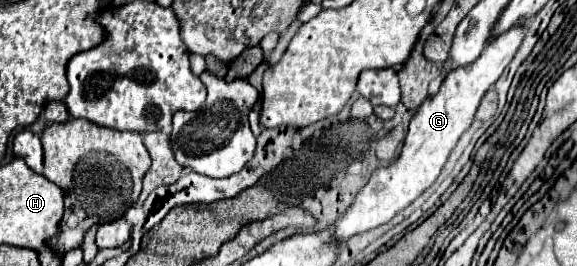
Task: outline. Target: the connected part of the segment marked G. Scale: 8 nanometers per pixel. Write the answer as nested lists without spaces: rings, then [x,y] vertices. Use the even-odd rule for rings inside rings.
[[[517,26],[501,34],[483,50],[483,54],[473,64],[453,70],[451,74],[445,76],[439,92],[431,100],[425,100],[423,106],[413,116],[399,158],[393,164],[375,170],[369,182],[357,192],[353,204],[343,212],[341,218],[335,220],[333,240],[347,242],[355,234],[373,230],[389,222],[397,212],[407,208],[417,196],[421,196],[437,180],[441,168],[449,158],[449,152],[459,142],[461,134],[471,126],[483,94],[495,84],[495,80],[501,76],[505,66],[513,60],[519,44],[523,42],[523,36],[525,36],[525,26]]]

